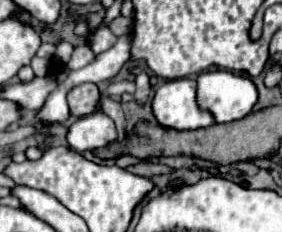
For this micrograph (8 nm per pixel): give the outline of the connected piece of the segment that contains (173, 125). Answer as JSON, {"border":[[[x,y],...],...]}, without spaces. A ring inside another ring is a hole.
{"border":[[[176,79],[156,87],[152,113],[162,127],[170,129],[200,129],[214,125],[212,115],[196,103],[196,81]]]}

